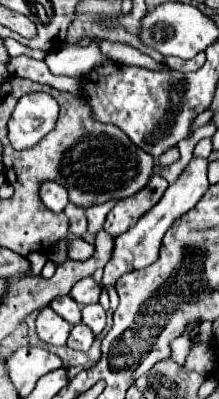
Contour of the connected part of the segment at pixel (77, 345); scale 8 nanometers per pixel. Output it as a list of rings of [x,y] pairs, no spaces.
[[[80,323],[72,327],[70,337],[68,337],[68,347],[78,349],[78,351],[88,351],[92,347],[92,341],[94,341],[94,333],[84,323]]]

